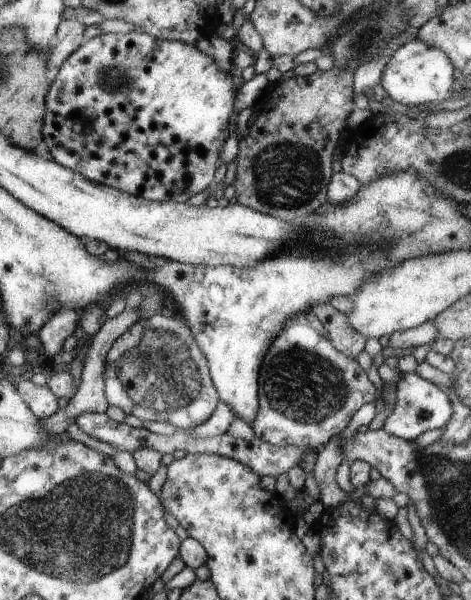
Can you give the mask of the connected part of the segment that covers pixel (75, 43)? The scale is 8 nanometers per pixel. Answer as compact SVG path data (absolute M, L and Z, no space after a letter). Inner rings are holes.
M63 19L57 28L55 43L49 49L48 75L55 76L60 70L61 64L84 44L84 32L87 26L75 19Z

